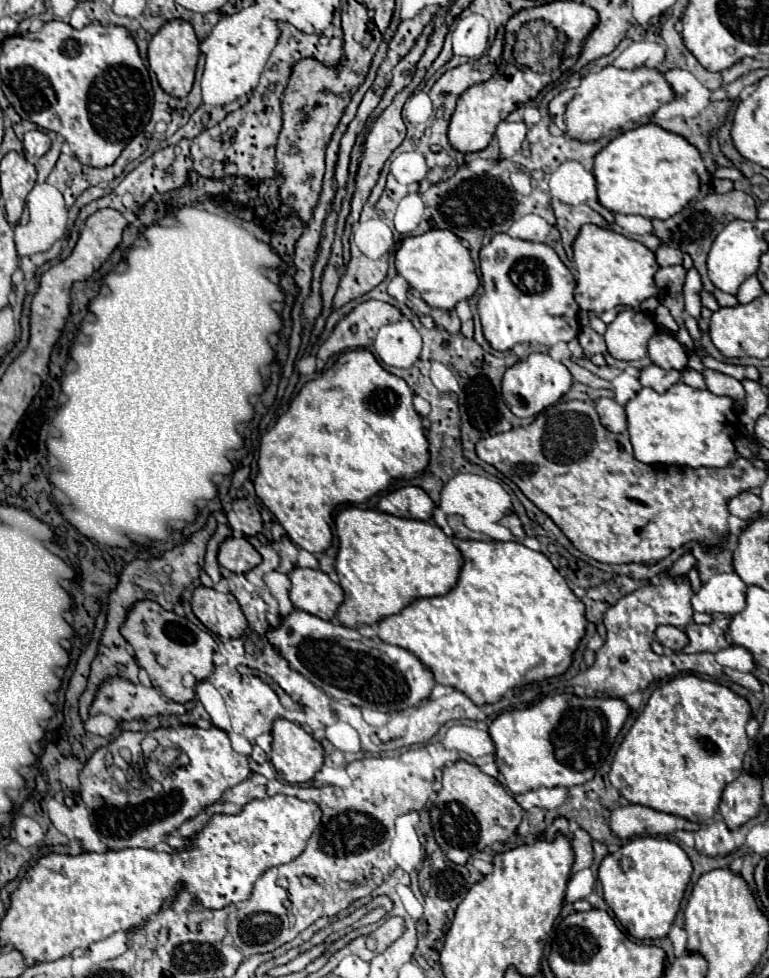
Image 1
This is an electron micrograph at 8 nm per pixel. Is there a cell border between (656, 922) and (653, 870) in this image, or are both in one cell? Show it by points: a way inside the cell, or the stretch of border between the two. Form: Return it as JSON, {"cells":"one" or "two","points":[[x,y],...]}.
{"cells":"one","points":[[654,896]]}

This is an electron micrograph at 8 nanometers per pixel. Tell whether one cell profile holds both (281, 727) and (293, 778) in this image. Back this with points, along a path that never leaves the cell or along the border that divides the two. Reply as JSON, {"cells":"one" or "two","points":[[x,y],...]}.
{"cells":"one","points":[[292,767]]}

